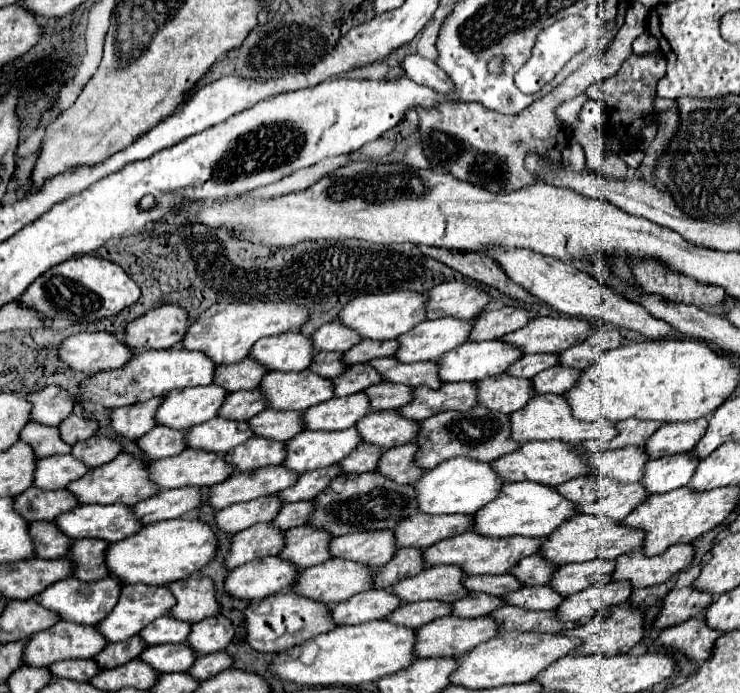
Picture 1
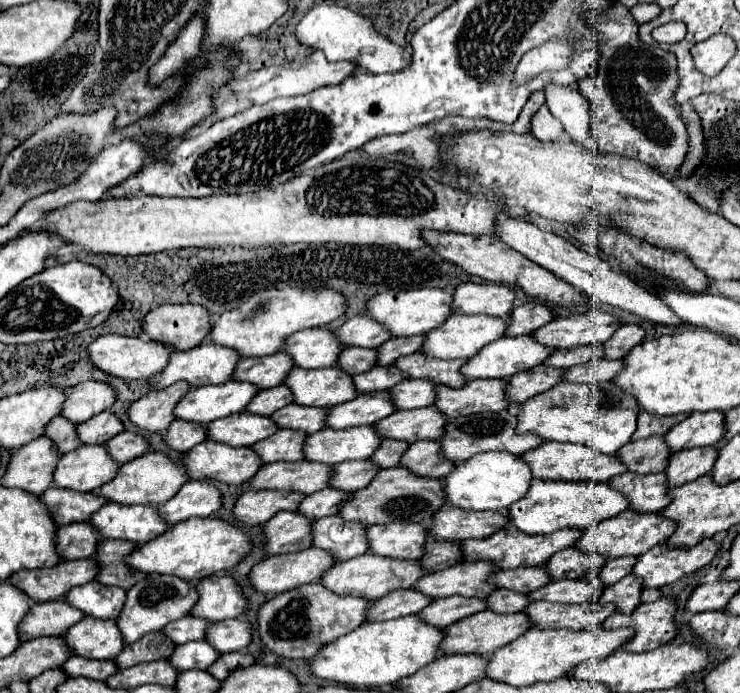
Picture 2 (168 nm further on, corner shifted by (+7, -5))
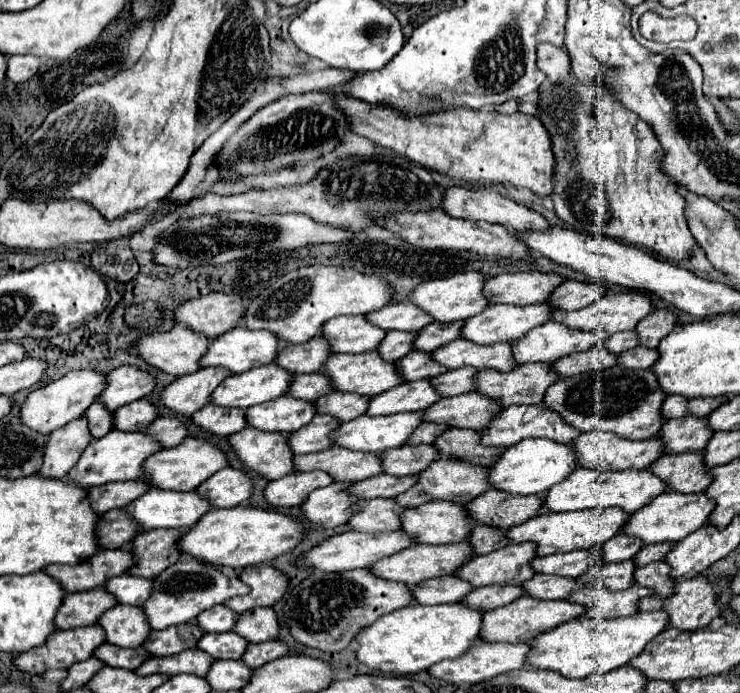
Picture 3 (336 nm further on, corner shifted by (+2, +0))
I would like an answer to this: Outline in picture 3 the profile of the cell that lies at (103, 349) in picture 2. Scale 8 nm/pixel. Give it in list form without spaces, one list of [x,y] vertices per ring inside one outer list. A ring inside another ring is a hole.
[[[174,325],[168,333],[150,333],[132,343],[132,351],[142,361],[174,377],[194,373],[206,347],[208,339],[204,335],[180,325]]]

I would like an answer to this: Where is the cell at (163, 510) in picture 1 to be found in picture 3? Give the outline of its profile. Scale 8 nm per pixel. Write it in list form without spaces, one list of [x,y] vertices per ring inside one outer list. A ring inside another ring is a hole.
[[[224,467],[206,479],[196,491],[212,499],[212,507],[236,507],[250,499],[252,481],[244,471]]]

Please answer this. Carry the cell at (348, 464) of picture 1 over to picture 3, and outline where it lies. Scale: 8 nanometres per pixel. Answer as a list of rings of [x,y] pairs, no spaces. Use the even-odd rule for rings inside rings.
[[[422,423],[408,439],[408,445],[420,445],[420,443],[432,443],[442,431],[446,431],[444,425],[436,423]]]

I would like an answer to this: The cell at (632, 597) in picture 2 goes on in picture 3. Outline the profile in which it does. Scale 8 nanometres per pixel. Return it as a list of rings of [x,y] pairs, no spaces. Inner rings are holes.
[[[660,561],[636,569],[636,585],[648,587],[654,591],[656,597],[666,599],[668,595],[672,595],[672,587],[674,587],[674,581],[670,577],[670,567],[664,561]]]

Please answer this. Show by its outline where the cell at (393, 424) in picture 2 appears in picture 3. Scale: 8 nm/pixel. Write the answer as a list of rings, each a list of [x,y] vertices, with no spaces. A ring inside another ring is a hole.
[[[470,391],[456,397],[444,397],[440,403],[434,403],[434,407],[428,407],[428,411],[422,413],[426,423],[480,431],[498,409],[500,407],[492,399],[484,399],[482,395]]]

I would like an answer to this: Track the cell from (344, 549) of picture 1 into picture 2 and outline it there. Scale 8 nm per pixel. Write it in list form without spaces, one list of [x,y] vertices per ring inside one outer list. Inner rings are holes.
[[[379,524],[367,530],[369,550],[379,556],[417,560],[423,556],[429,530],[423,524]]]

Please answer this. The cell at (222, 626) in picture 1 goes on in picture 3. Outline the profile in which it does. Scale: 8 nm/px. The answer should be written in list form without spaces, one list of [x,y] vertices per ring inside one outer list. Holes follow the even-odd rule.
[[[256,607],[252,611],[242,613],[232,631],[248,639],[248,643],[264,643],[264,641],[276,639],[278,619],[270,607]]]

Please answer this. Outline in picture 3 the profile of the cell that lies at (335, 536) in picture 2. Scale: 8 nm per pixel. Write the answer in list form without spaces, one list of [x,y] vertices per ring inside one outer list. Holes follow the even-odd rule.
[[[392,499],[360,501],[358,511],[348,519],[348,525],[360,533],[390,533],[400,529],[400,513],[404,509]]]

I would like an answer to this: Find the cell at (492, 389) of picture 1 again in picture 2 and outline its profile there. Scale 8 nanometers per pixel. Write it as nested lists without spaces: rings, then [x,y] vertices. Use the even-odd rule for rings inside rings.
[[[535,366],[527,372],[517,372],[509,378],[507,386],[507,398],[511,404],[523,404],[529,398],[553,388],[563,380],[563,368],[551,368],[551,366]]]

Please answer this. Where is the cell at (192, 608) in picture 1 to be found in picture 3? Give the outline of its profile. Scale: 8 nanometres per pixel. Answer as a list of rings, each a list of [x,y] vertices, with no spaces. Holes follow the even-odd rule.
[[[268,563],[264,565],[252,565],[238,571],[240,581],[250,587],[248,595],[232,597],[224,607],[232,607],[236,613],[250,611],[254,607],[270,607],[274,605],[286,591],[288,579],[272,569]]]

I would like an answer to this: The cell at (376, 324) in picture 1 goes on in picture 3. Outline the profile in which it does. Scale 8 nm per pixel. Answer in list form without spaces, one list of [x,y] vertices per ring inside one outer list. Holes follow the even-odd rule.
[[[456,273],[450,275],[446,279],[434,279],[434,281],[426,281],[420,283],[418,287],[414,287],[408,295],[408,303],[420,307],[424,313],[428,313],[434,323],[454,323],[454,321],[464,321],[472,315],[478,315],[488,301],[482,295],[482,283],[484,277],[480,273]]]

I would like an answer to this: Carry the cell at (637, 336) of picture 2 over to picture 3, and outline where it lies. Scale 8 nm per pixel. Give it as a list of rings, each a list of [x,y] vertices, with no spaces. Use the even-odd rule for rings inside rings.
[[[654,309],[636,325],[636,337],[640,339],[638,345],[654,349],[662,337],[666,337],[676,325],[676,317],[668,309]]]

